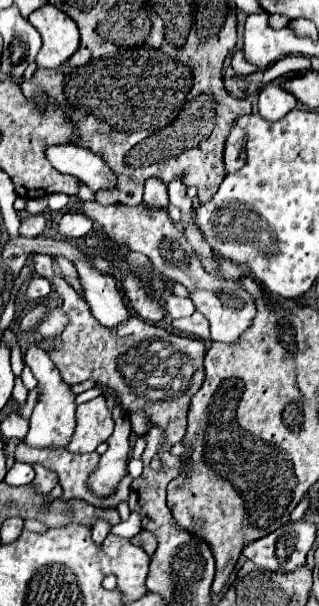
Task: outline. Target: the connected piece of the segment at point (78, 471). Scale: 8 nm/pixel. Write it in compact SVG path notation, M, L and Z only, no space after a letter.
M24 441L18 443L18 447L16 447L16 461L38 463L38 465L42 465L42 467L46 467L46 469L50 469L50 471L54 471L54 473L58 475L58 483L62 485L62 495L60 495L62 501L82 499L82 501L86 501L86 503L90 503L90 505L94 505L94 507L116 509L118 503L128 501L128 493L130 493L130 477L126 477L126 479L120 481L120 487L118 487L118 491L116 491L112 497L108 497L108 499L94 497L94 495L88 491L88 487L86 487L86 479L88 479L90 471L94 471L98 459L100 459L100 455L98 455L96 451L92 451L92 453L70 453L70 451L62 449L62 447L60 447L60 449L50 449L50 447L38 449L38 447L30 447L30 445L24 443Z

